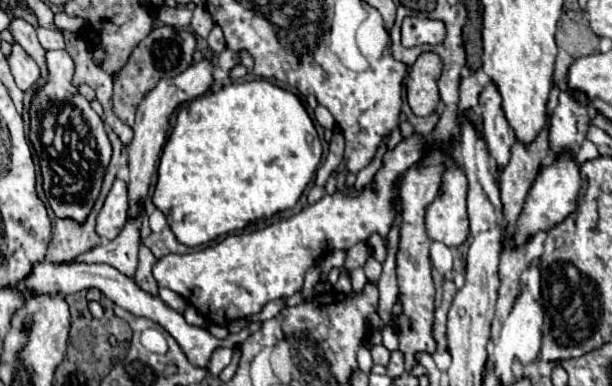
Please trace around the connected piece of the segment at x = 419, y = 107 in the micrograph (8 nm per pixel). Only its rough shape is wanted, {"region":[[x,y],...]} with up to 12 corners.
{"region":[[422,53],[410,67],[406,93],[414,115],[438,109],[442,59]]}

